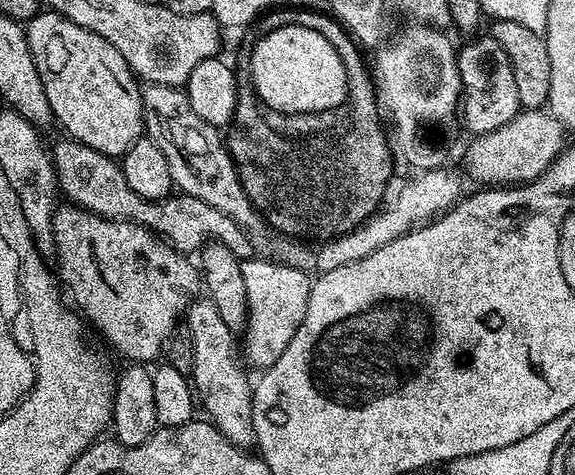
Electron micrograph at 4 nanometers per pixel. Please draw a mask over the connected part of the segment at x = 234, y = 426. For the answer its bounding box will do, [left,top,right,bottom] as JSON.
[185,298,255,450]

